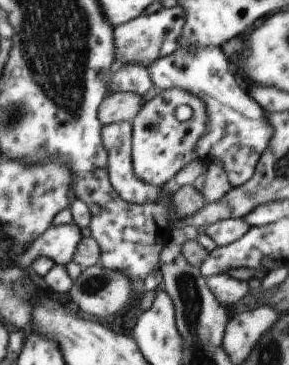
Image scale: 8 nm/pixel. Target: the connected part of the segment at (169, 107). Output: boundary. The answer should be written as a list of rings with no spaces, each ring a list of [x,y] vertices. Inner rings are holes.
[[[178,86],[160,90],[152,99],[142,104],[138,113],[130,121],[132,125],[131,165],[133,174],[144,183],[162,187],[162,183],[172,179],[184,165],[188,165],[190,161],[196,159],[194,147],[197,147],[198,152],[198,141],[202,139],[209,127],[208,119],[205,103],[196,94]],[[178,105],[190,107],[192,114],[188,120],[179,122],[174,118],[174,109]]]

